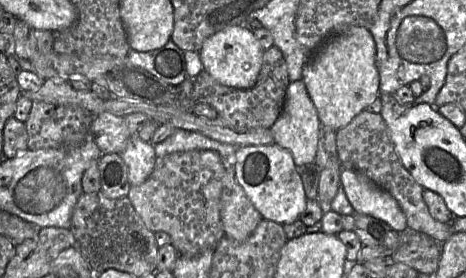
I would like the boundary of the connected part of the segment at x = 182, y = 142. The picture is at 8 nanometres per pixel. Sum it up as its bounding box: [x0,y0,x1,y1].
[154,128,242,160]

